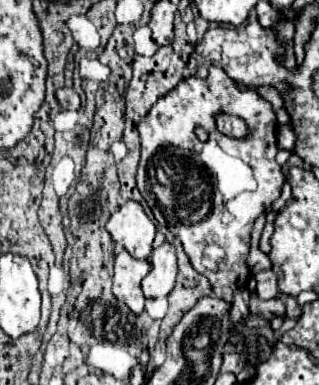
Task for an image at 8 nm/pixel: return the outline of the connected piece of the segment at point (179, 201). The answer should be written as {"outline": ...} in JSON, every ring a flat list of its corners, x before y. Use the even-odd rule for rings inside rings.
{"outline":[[210,67,206,79,188,77,178,83,166,97,160,97,158,103,148,111,148,115,140,121,140,141,142,141,142,159,138,165,138,189,144,195,146,203,152,207,156,205,166,219,166,227,182,241,184,251,190,257,194,269,210,279,212,291,222,297,224,301,232,301,232,293,236,289,244,289,250,279,248,267,248,253,250,253,250,237,254,229,256,215,260,217,268,205,272,205,282,191,284,175,280,165,276,163,278,139,276,139,276,113,272,103,264,99,258,91,240,91,236,83,226,75,220,67],[216,115,240,115,242,119,250,121,254,135,248,139,230,139,216,129],[202,125,208,131,208,139,200,141,194,135,194,127],[210,245,218,245,224,251,224,263,218,269,204,267,204,251]]}

